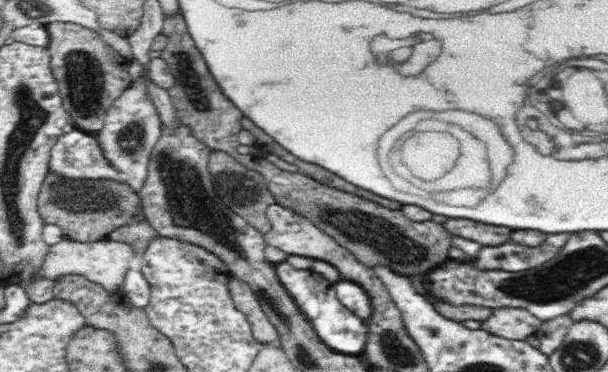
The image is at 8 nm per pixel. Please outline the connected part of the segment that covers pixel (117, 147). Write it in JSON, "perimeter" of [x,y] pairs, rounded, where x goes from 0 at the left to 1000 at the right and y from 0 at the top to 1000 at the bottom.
{"perimeter":[[[245,159],[232,180],[232,202],[225,218],[215,218],[215,228],[186,272],[186,288],[173,304],[173,336],[166,352],[156,358],[160,384],[166,390],[176,433],[183,449],[189,449],[196,465],[209,465],[209,492],[219,503],[222,519],[232,513],[238,497],[238,481],[245,476],[245,438],[248,438],[248,411],[258,395],[265,363],[268,363],[268,331],[262,320],[255,272],[245,255],[245,223],[265,234],[265,239],[281,239],[288,228],[288,202],[278,191],[271,159]]]}

